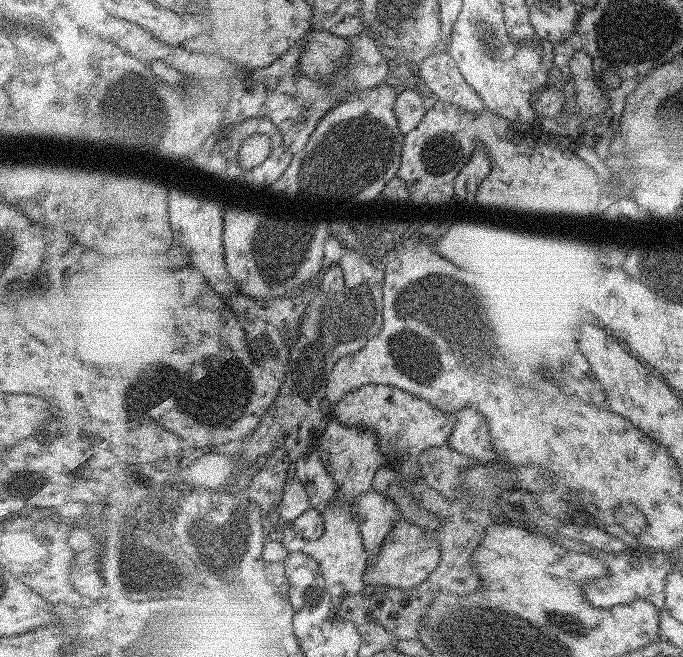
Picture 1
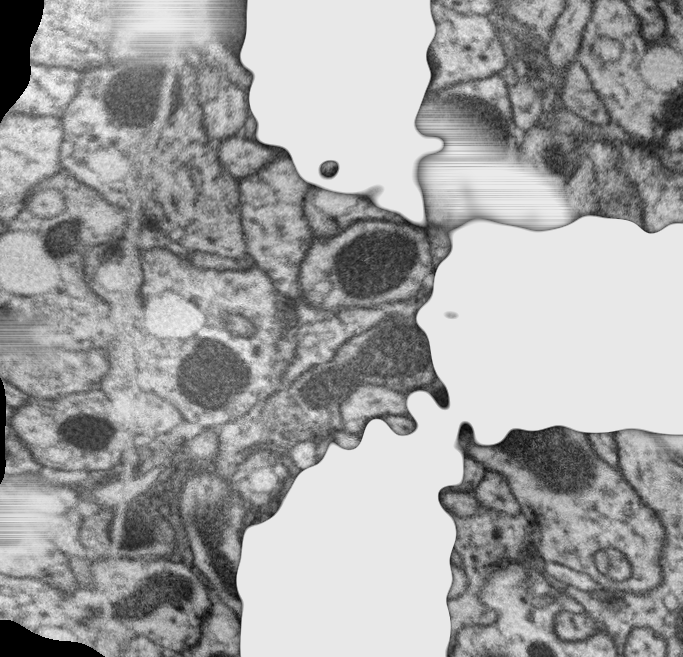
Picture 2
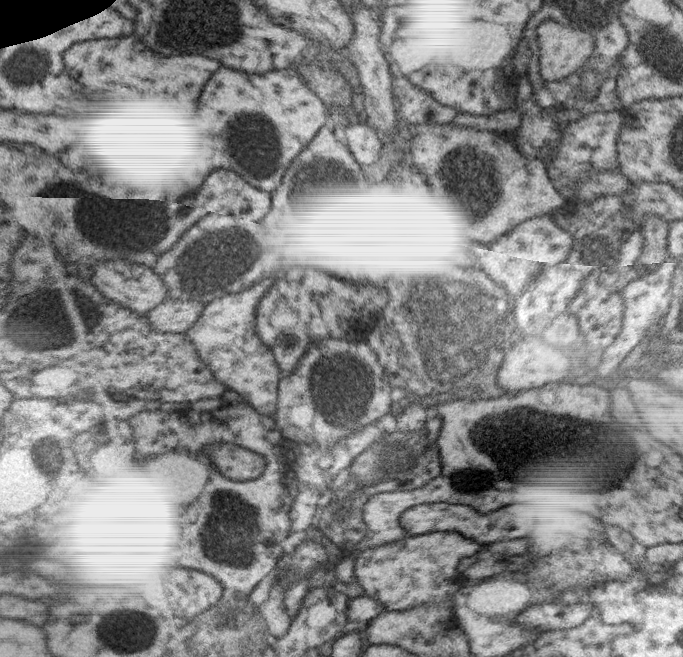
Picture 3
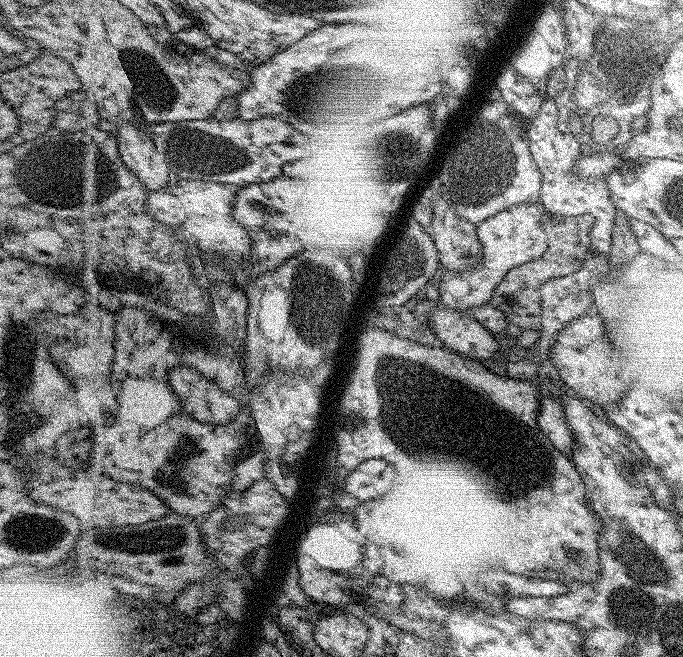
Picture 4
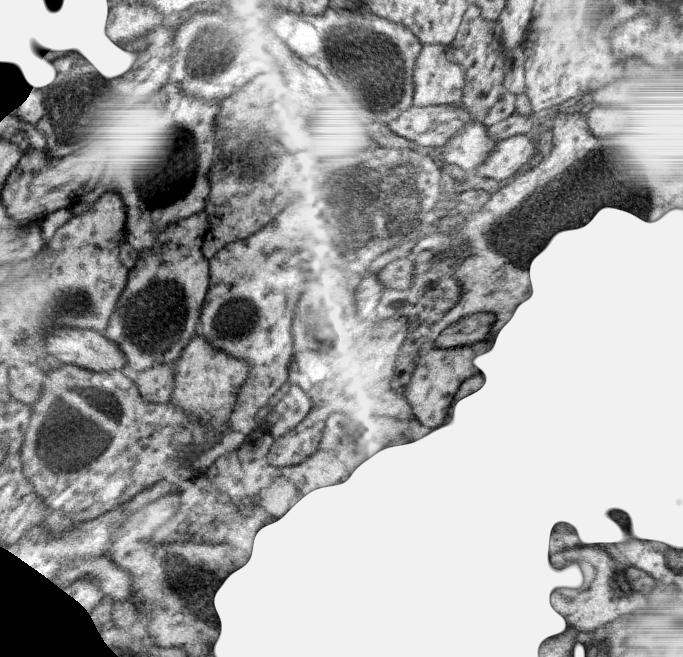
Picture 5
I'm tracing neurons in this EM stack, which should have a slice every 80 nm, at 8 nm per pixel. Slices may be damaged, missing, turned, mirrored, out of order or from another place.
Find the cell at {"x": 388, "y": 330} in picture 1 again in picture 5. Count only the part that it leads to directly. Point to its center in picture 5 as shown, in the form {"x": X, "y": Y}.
{"x": 572, "y": 216}

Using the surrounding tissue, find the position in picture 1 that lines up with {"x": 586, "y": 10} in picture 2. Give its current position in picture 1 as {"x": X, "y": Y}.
{"x": 460, "y": 4}

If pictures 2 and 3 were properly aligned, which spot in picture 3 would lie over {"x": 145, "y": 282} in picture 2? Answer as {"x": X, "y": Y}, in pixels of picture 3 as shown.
{"x": 138, "y": 453}

